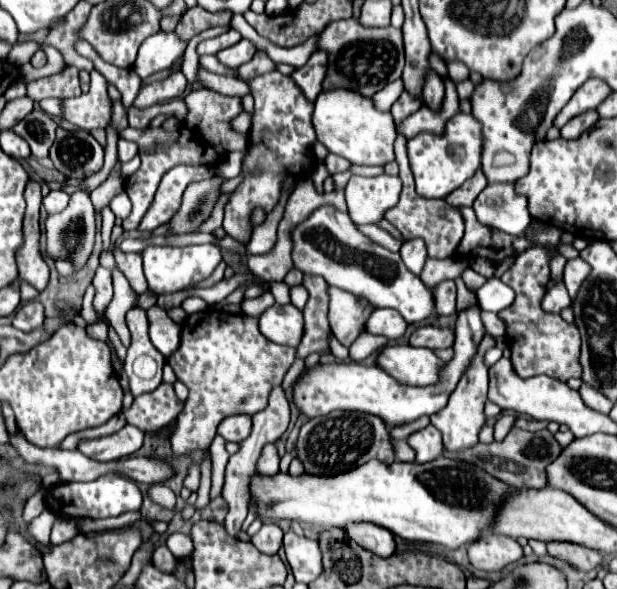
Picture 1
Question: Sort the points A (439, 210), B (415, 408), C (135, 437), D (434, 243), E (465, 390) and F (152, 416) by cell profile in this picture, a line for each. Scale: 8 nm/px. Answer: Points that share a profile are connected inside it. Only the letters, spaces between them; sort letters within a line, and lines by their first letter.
A D
B
C
E
F

